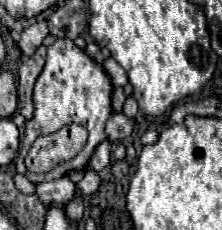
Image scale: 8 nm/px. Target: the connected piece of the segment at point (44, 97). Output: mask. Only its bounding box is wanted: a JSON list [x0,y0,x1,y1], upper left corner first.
[16,40,112,184]

